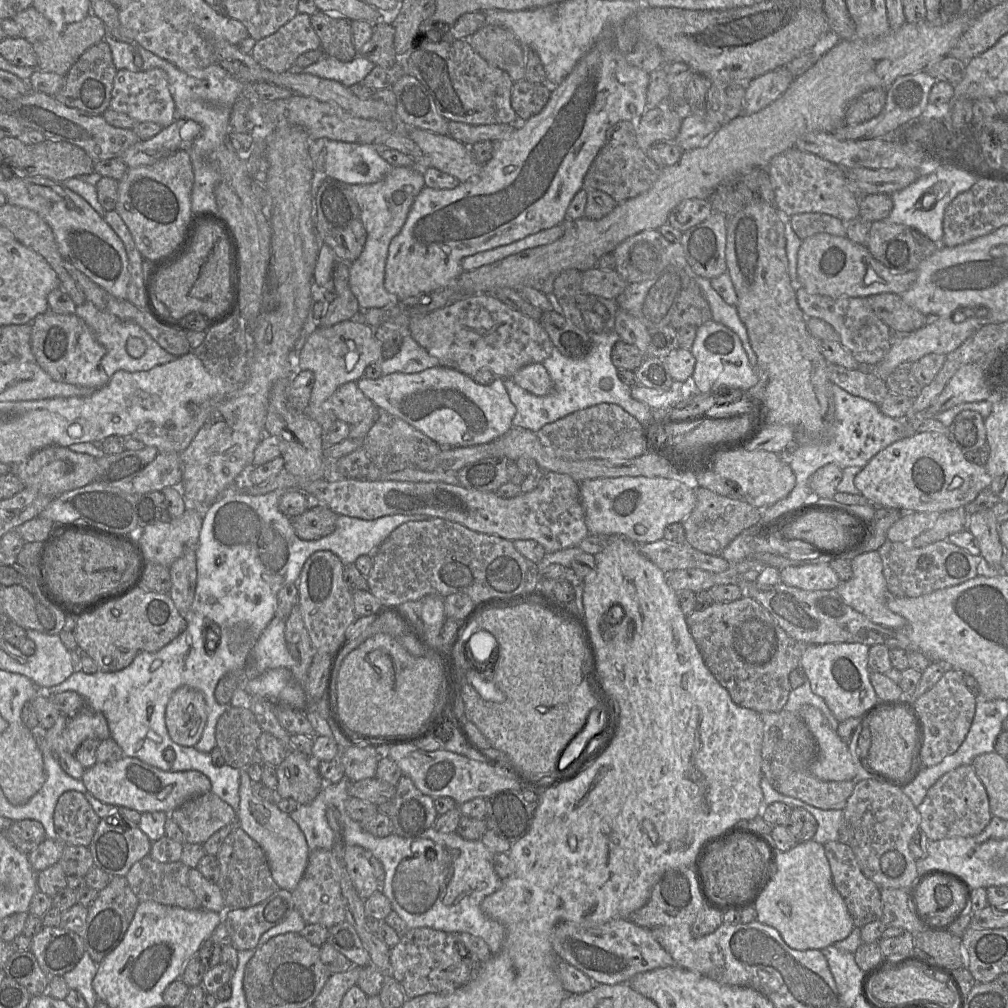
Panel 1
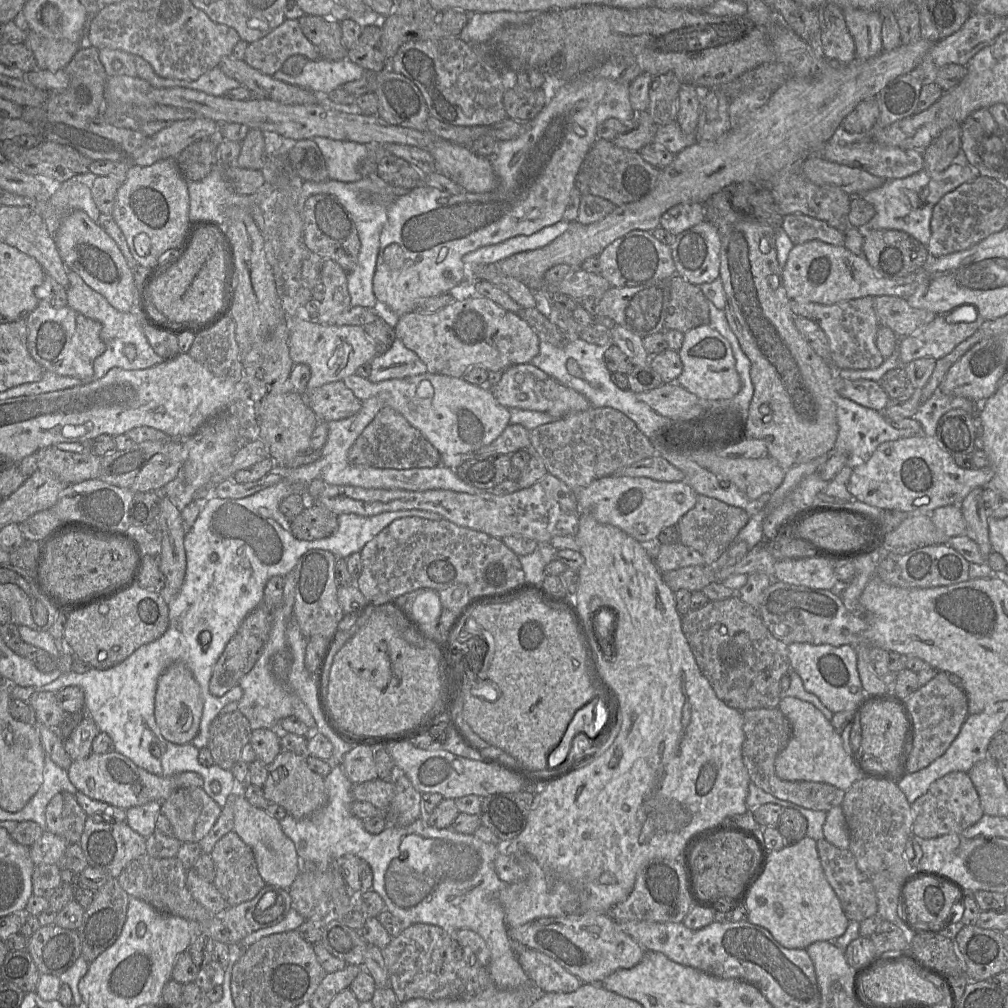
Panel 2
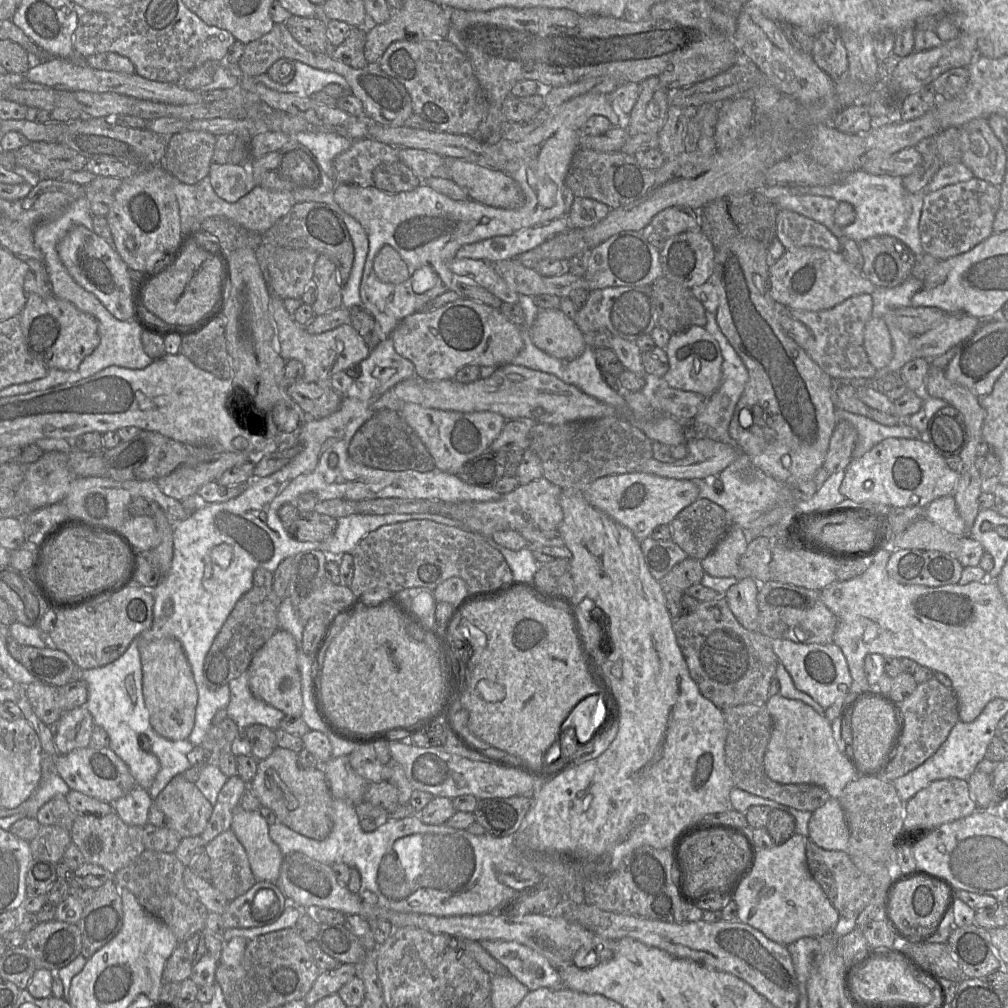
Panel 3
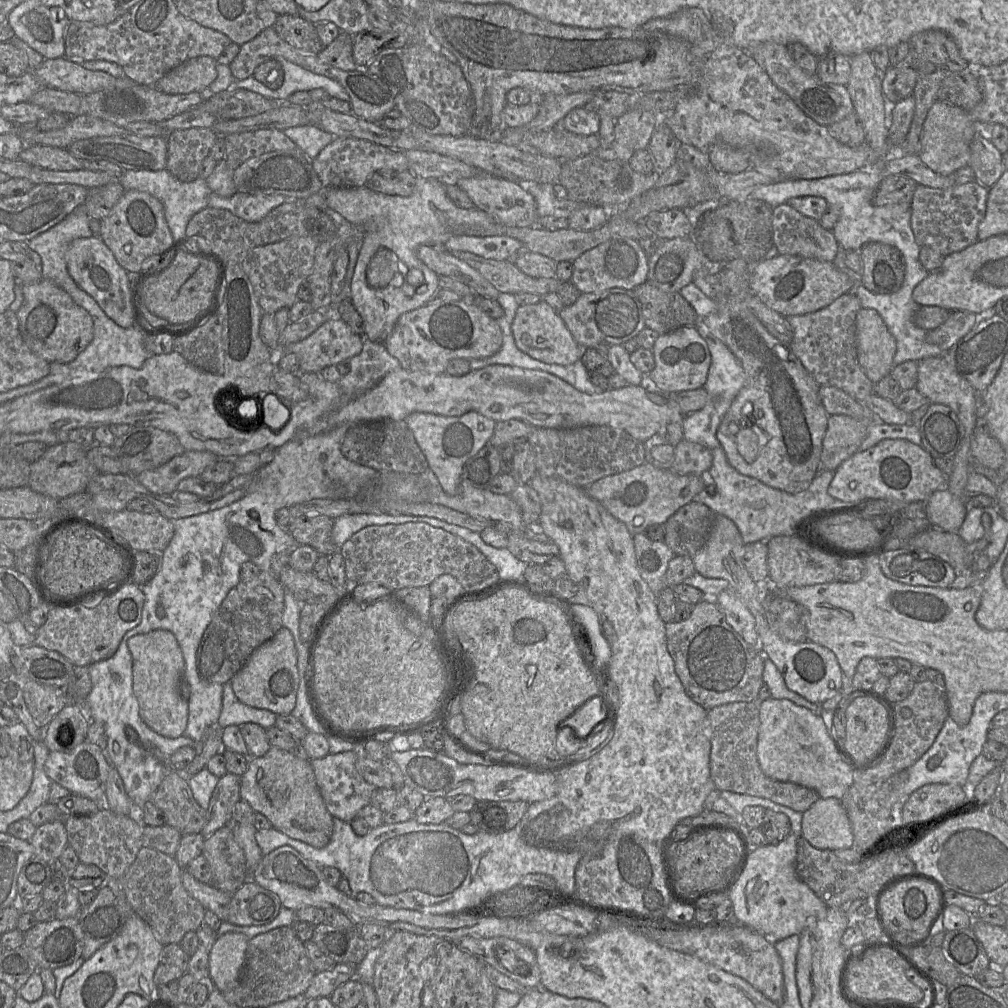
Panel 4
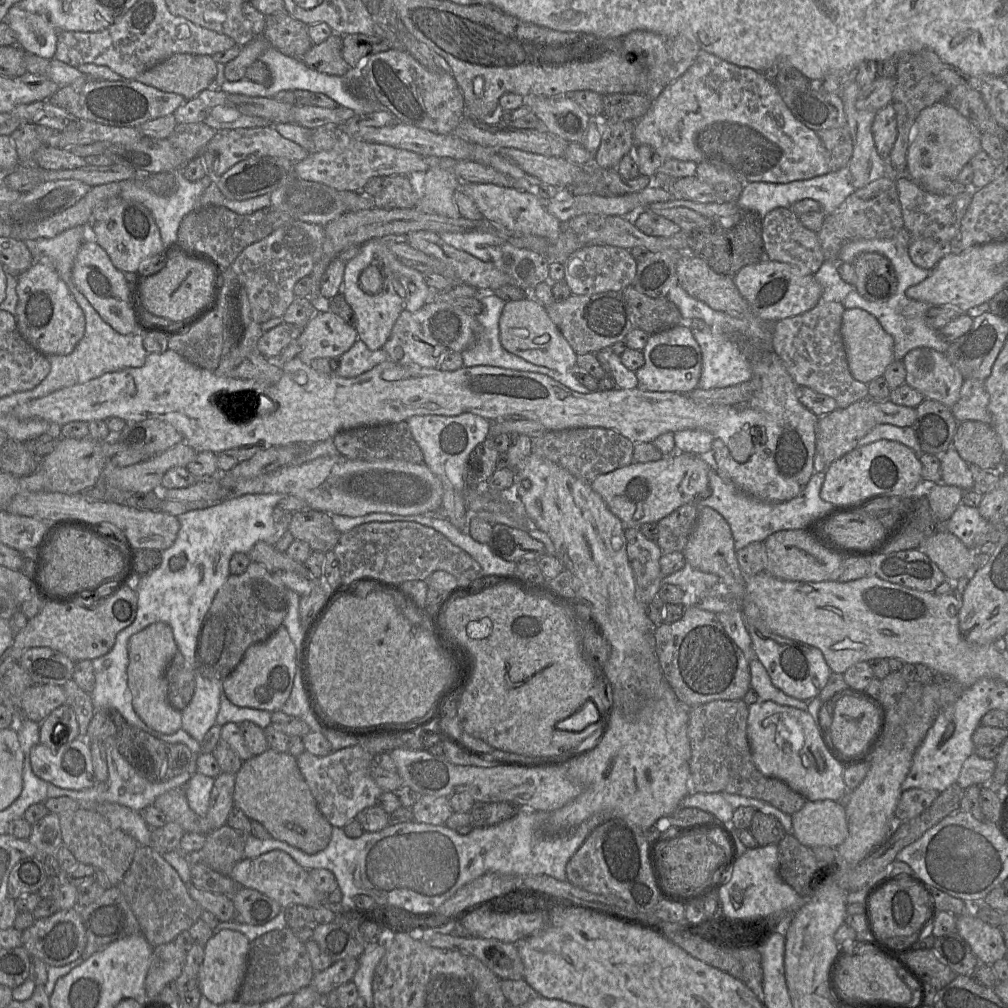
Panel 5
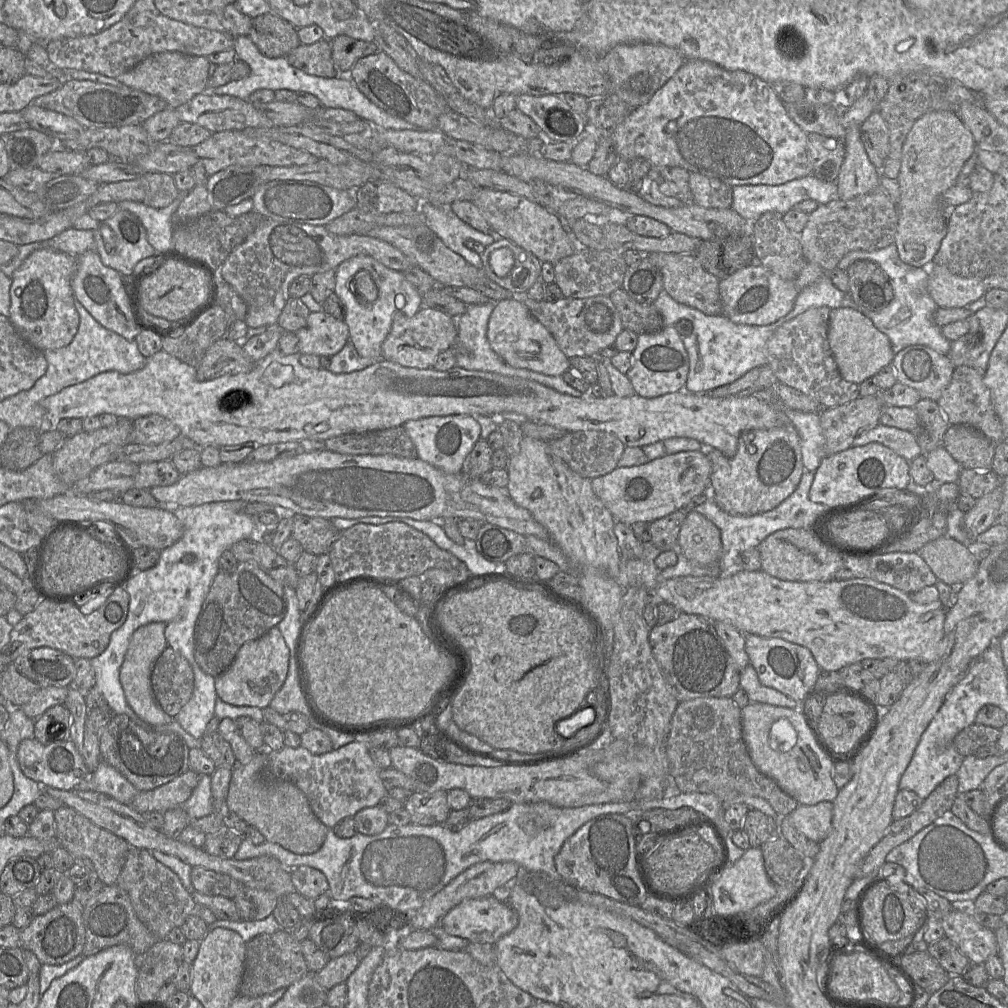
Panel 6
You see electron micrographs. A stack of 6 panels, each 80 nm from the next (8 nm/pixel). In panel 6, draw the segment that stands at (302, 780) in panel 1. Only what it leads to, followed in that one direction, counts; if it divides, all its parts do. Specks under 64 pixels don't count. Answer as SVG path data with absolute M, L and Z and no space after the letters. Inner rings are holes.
M266 751L257 752L245 764L237 764L232 769L229 791L225 801L225 811L237 814L249 826L255 827L265 837L265 840L280 845L299 855L309 855L317 852L325 842L329 828L313 813L306 795L291 781L263 782L260 776L266 764Z

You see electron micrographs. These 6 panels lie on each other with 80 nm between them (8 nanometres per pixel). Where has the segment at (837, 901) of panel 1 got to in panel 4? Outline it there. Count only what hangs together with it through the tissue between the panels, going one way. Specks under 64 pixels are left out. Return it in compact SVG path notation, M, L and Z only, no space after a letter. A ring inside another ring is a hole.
M790 833L777 844L751 847L746 868L728 895L733 904L736 921L764 935L771 941L779 941L792 935L800 935L808 925L824 919L828 913L828 906L797 875L797 839L797 836Z

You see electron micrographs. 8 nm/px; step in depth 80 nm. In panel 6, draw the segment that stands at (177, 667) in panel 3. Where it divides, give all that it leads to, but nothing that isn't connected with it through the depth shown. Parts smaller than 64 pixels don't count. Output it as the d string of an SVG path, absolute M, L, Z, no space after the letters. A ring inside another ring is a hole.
M152 622L139 627L130 639L119 672L120 683L129 706L140 719L150 725L164 725L174 720L157 703L151 685L151 674L154 664L167 647L164 623Z

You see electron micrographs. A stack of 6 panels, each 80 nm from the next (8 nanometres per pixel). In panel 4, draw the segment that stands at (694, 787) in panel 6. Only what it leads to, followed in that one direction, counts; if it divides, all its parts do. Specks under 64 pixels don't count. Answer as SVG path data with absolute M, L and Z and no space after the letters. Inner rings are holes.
M755 699L752 702L728 703L707 710L711 742L709 768L715 790L765 798L804 813L820 799L817 792L791 782L772 780L764 775L759 766L757 759L759 706Z

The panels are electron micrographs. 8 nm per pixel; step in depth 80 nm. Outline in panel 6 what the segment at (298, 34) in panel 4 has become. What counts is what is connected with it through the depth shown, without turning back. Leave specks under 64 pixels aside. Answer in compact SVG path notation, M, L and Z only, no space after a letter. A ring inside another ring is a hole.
M271 11L252 19L248 37L269 58L287 56L301 44L298 29Z

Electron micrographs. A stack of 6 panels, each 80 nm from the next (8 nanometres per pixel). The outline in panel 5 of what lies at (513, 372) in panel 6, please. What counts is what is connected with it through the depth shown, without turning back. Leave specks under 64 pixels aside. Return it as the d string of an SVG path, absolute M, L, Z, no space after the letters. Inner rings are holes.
M479 292L478 298L483 305L483 310L480 314L475 316L475 320L477 323L477 333L473 343L461 352L463 366L473 367L479 365L487 365L512 370L540 373L551 377L557 382L578 393L587 394L590 392L590 390L577 379L576 375L572 371L561 373L556 370L528 362L523 358L505 350L502 347L499 339L499 318L501 316L506 301L494 295L492 292Z

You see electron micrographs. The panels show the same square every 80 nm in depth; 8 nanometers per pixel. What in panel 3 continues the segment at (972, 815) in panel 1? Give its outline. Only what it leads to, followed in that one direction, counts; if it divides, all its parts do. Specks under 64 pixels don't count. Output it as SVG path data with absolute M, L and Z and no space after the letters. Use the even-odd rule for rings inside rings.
M957 778L937 780L917 792L905 803L903 828L908 829L910 837L919 840L930 834L933 829L970 816L976 811L977 805L970 797L967 781Z

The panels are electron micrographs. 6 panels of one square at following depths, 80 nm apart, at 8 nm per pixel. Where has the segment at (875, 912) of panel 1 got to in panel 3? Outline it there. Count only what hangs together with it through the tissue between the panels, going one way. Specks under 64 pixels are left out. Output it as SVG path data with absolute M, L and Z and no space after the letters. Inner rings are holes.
M808 839L806 860L812 877L821 886L840 916L857 917L872 900L874 887L871 879L853 864L845 851L825 850Z

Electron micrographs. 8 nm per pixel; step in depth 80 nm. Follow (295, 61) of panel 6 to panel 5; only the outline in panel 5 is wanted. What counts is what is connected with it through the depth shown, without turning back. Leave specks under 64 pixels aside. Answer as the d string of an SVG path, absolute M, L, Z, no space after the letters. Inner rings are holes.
M332 34L322 43L313 44L301 57L301 61L318 72L344 75L351 67L342 57L342 39L341 35Z

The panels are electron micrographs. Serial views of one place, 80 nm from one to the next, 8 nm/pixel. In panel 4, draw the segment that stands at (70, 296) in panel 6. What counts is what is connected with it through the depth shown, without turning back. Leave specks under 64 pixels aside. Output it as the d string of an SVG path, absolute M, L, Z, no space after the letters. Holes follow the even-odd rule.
M48 279L21 285L24 295L23 304L16 312L19 331L29 349L48 363L69 363L73 361L93 340L94 323L91 315L77 305L71 296L61 287Z

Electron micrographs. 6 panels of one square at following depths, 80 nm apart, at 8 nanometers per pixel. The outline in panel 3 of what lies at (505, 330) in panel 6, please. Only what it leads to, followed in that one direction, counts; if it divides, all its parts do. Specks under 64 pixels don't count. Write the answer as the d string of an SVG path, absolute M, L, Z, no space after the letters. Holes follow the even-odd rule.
M540 309L527 331L537 348L559 359L573 360L586 347L583 333L560 309Z

